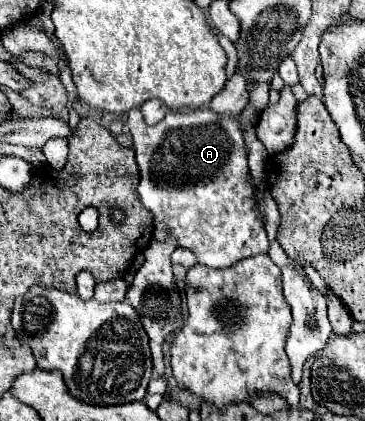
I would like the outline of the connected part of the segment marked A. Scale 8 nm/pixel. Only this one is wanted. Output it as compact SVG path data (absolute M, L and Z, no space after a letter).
M134 109L128 113L126 121L132 139L136 161L140 167L140 185L138 195L144 207L154 215L154 239L162 241L166 237L166 227L178 239L178 245L190 249L198 263L210 265L214 269L230 267L240 259L268 253L268 237L262 225L262 217L256 211L254 185L248 175L248 157L246 145L242 139L242 127L238 117L220 115L212 109L194 109L184 113L168 111L166 117L156 125L146 125L142 111Z

